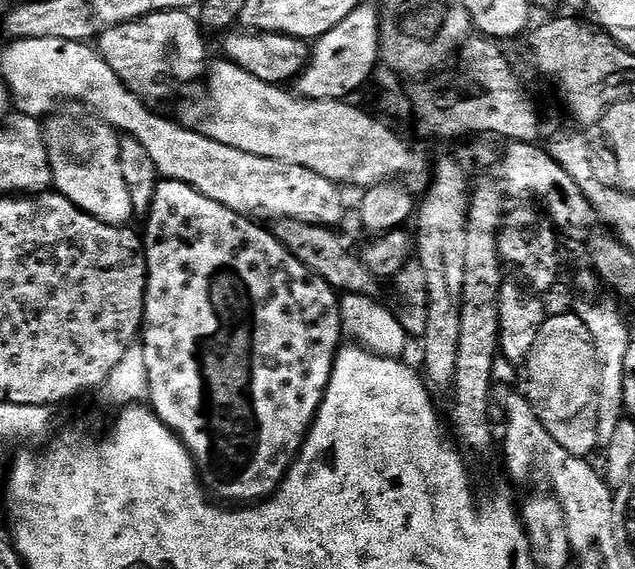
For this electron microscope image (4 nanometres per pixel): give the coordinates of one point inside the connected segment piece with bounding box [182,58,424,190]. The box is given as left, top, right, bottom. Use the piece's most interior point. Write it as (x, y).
(346, 145)

